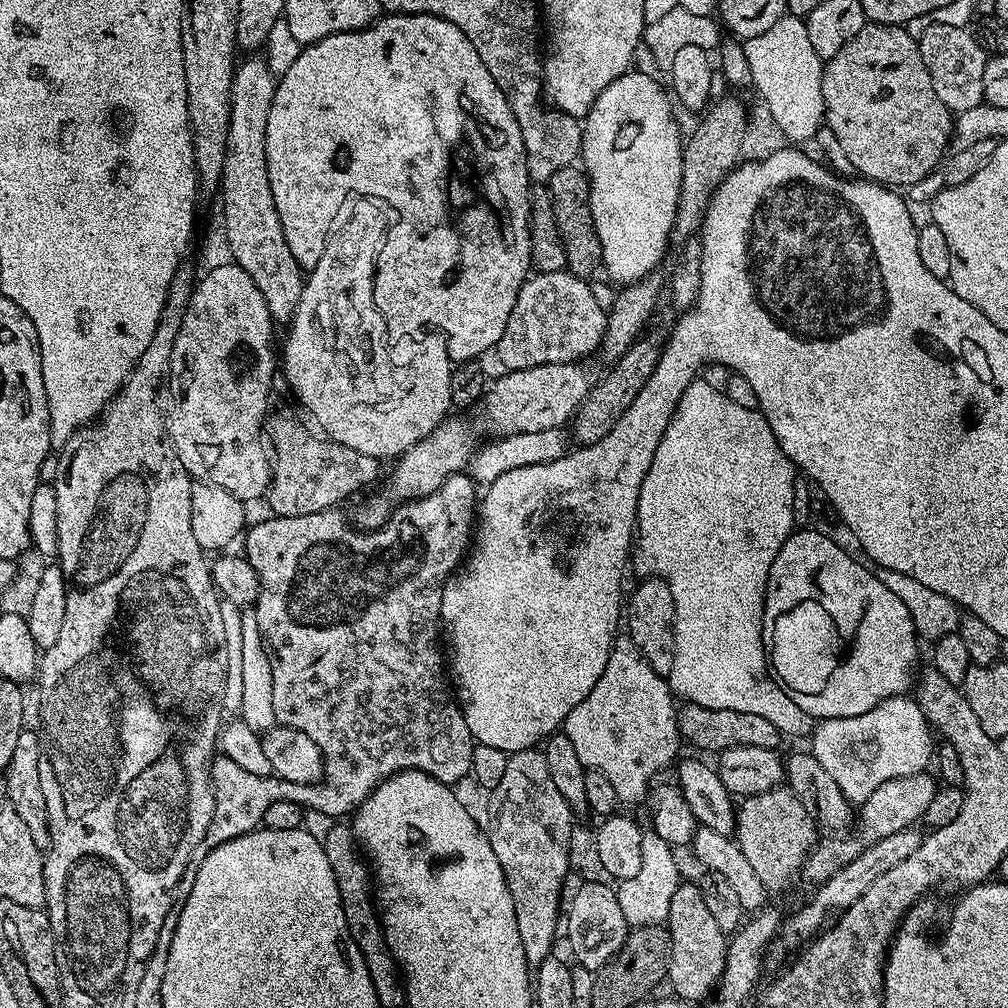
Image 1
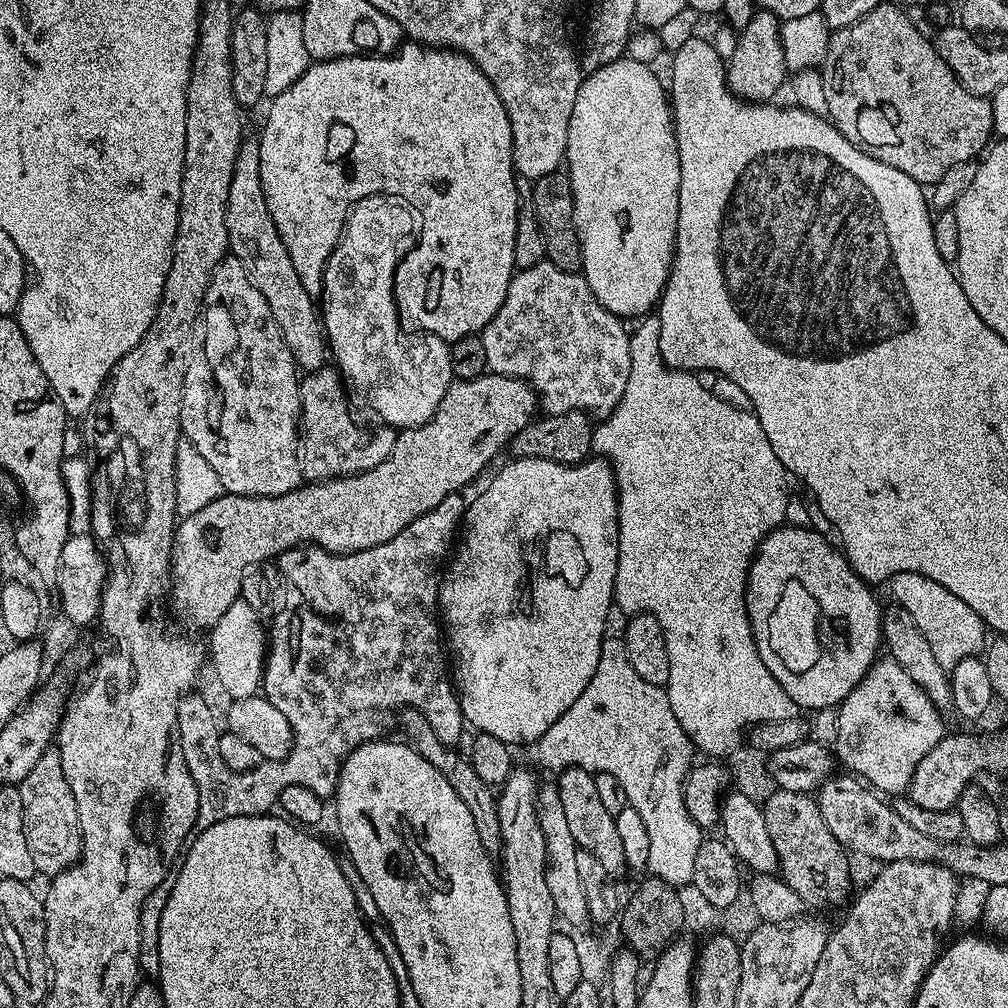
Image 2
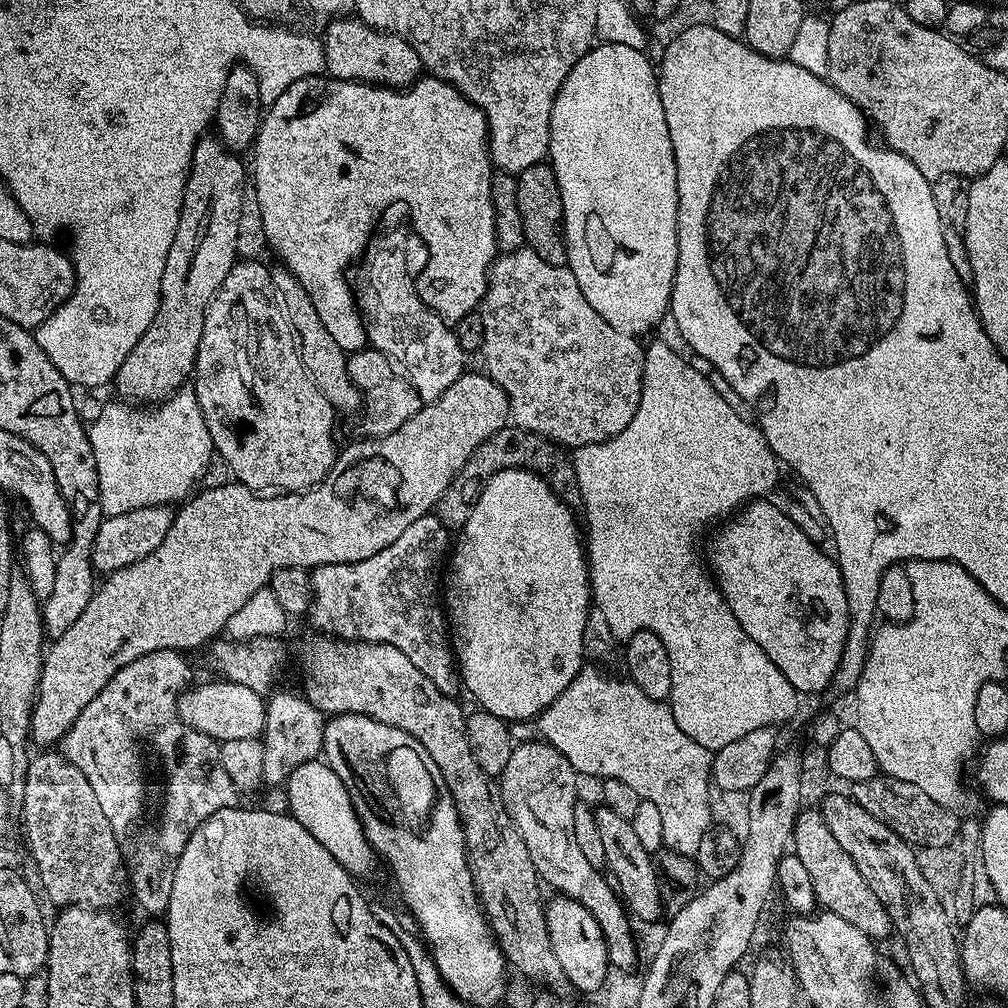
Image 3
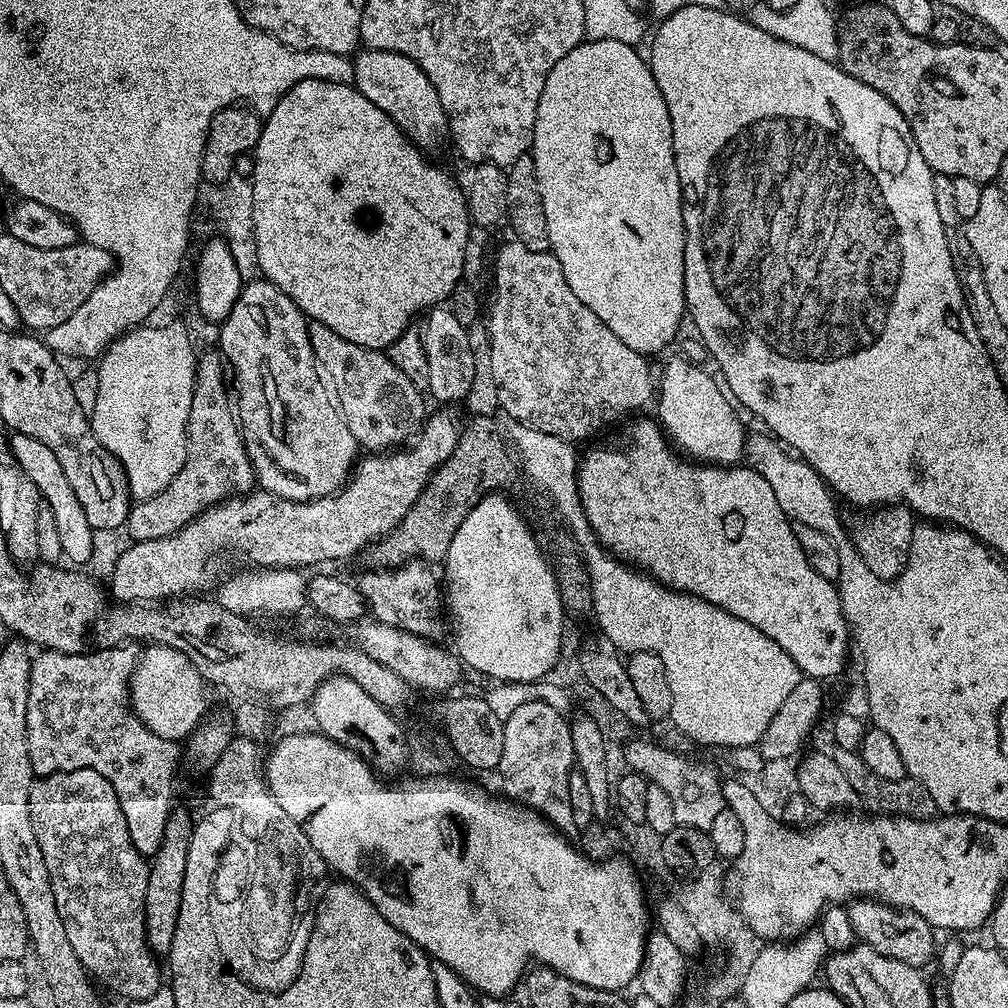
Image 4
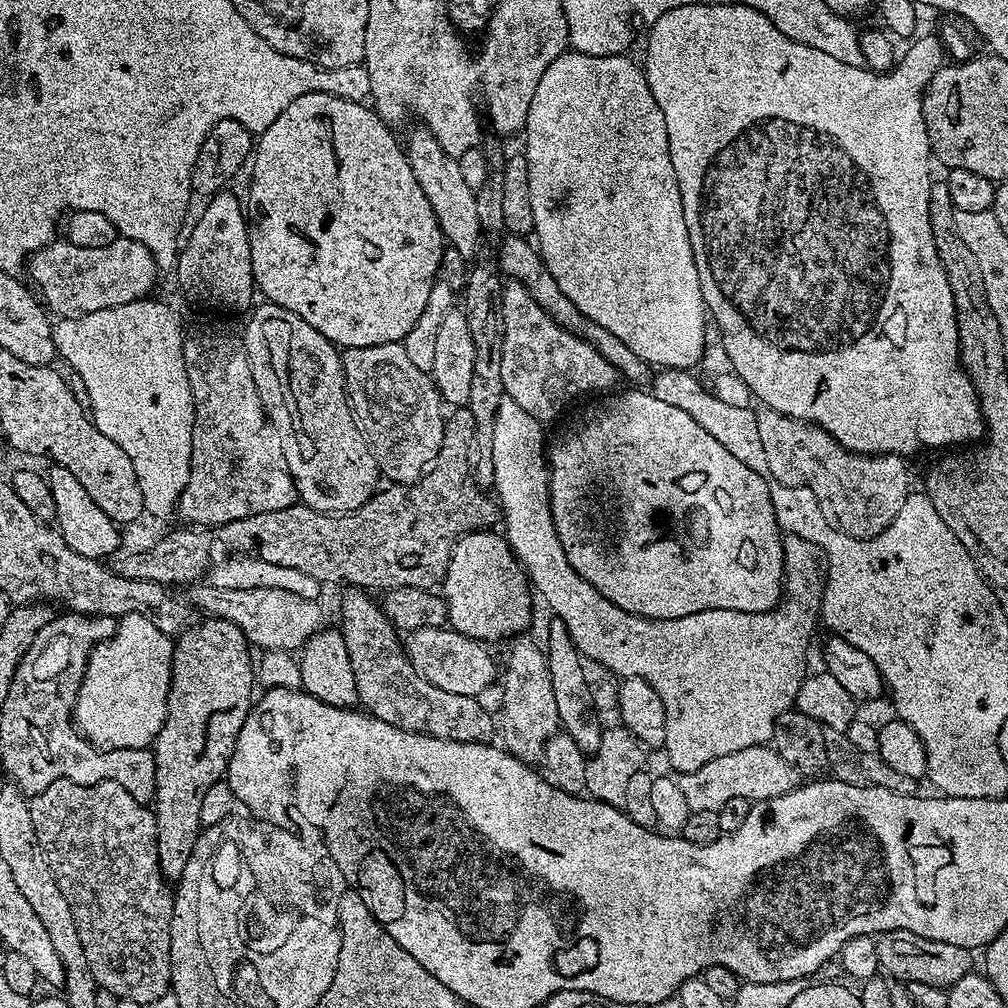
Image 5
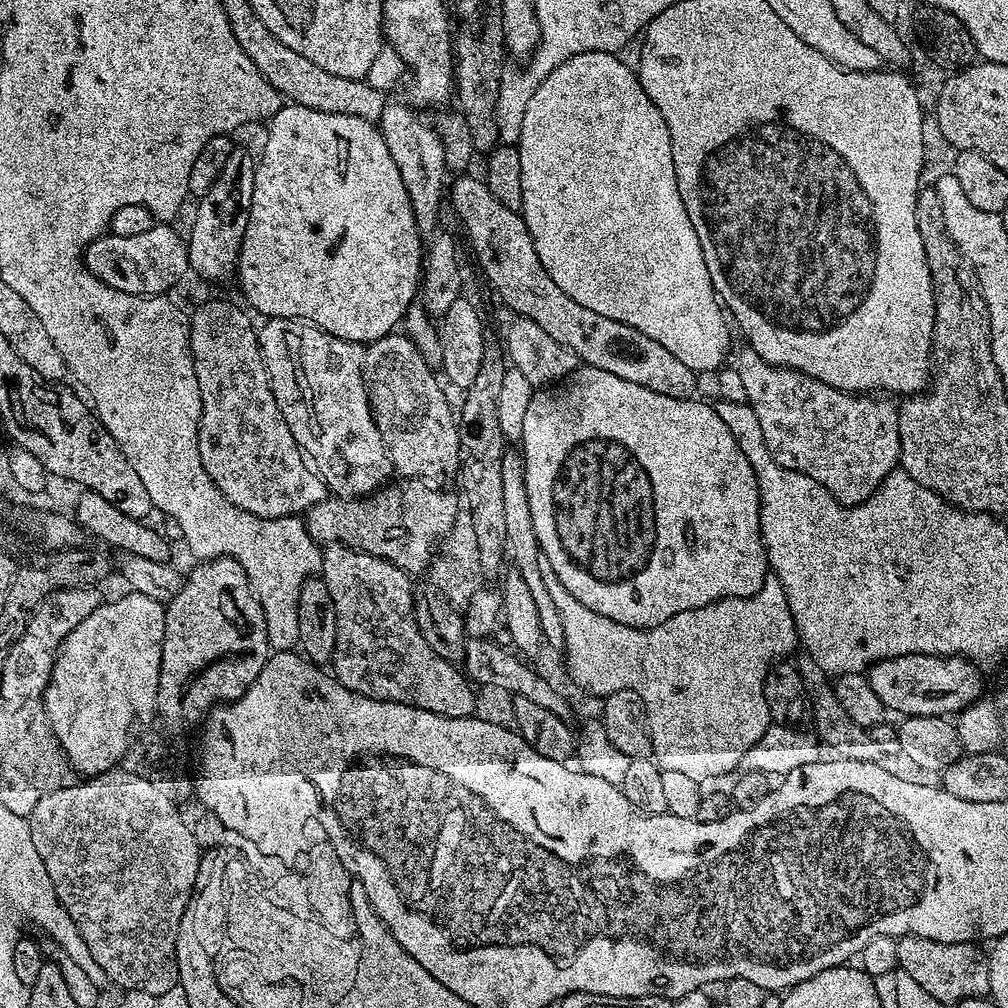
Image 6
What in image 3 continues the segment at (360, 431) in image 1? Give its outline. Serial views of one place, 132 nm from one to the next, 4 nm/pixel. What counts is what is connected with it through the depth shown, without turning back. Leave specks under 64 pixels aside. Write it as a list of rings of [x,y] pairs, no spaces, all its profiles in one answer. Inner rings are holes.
[[[411,227],[388,228],[384,233],[373,235],[369,245],[364,250],[354,268],[354,295],[356,306],[360,309],[360,316],[364,320],[364,329],[368,335],[368,343],[373,348],[381,347],[396,356],[405,355],[406,362],[414,374],[416,384],[422,390],[421,401],[436,400],[458,377],[464,375],[466,353],[458,344],[456,334],[451,335],[441,327],[440,321],[424,311],[422,298],[416,289],[413,273],[408,273],[408,256],[404,252],[420,252],[422,241]]]

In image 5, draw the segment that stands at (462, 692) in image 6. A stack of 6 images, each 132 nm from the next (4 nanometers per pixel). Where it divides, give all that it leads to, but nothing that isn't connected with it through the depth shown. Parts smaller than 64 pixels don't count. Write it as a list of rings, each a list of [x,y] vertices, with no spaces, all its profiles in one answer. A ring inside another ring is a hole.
[[[348,586],[340,596],[340,624],[346,642],[346,654],[350,658],[350,667],[354,670],[354,682],[358,690],[358,701],[363,711],[377,716],[382,722],[408,729],[411,732],[424,732],[428,736],[438,736],[460,742],[484,742],[492,732],[492,716],[479,703],[477,697],[466,694],[454,694],[439,689],[433,682],[427,681],[412,664],[405,652],[402,636],[388,620],[381,607],[381,601],[372,596],[371,591],[357,586]]]

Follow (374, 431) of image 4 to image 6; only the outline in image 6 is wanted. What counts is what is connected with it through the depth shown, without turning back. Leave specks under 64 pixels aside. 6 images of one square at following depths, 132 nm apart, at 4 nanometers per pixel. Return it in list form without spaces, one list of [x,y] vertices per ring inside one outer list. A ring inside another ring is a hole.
[[[403,334],[383,336],[364,349],[364,389],[372,417],[393,469],[401,472],[399,475],[404,478],[432,478],[428,476],[455,473],[460,463],[458,420],[436,375]]]

